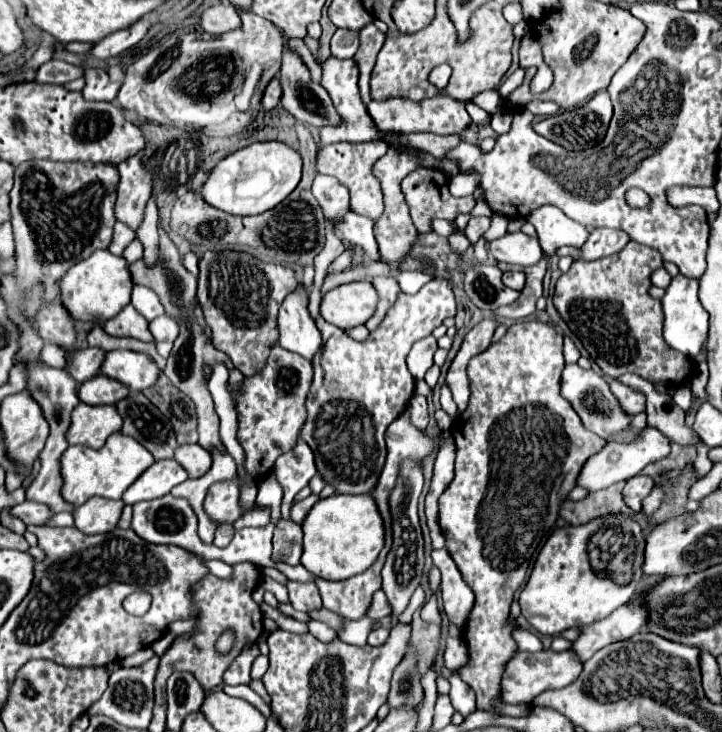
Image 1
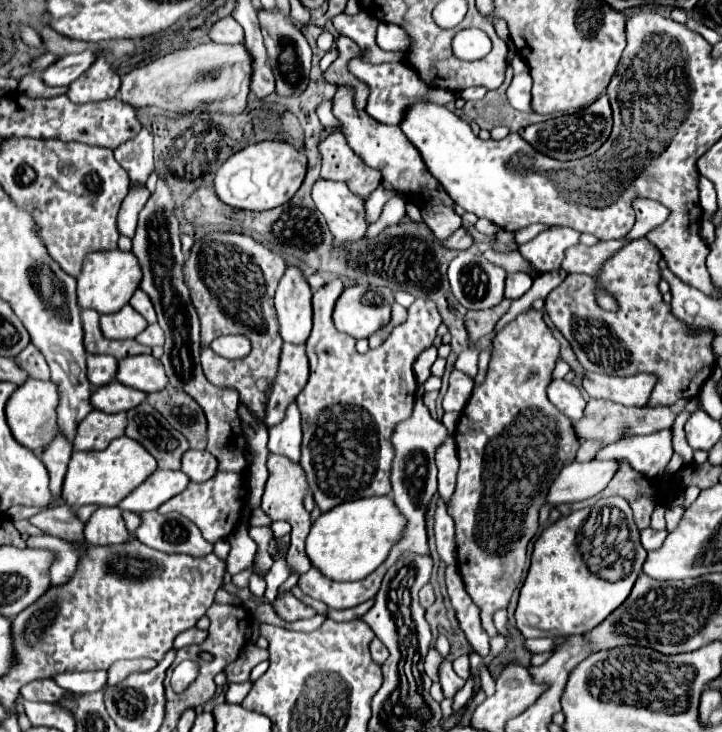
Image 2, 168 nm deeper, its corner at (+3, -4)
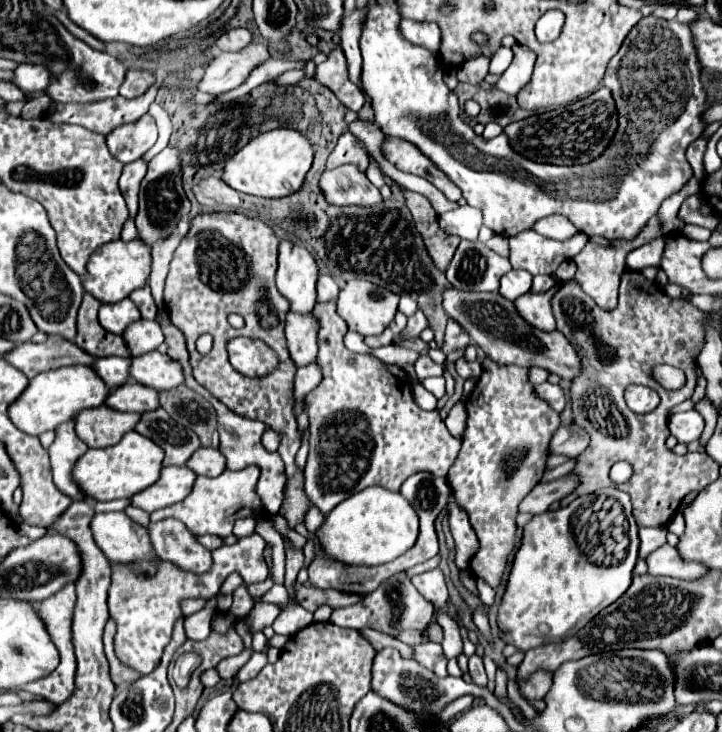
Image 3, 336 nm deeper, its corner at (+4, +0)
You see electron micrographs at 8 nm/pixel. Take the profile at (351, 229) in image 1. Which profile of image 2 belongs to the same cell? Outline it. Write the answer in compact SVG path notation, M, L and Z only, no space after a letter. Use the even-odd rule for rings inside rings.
M381 182L381 186L367 200L367 224L373 224L373 222L379 220L379 216L383 212L383 206L393 196L395 196L395 190L391 186L387 186L387 182Z

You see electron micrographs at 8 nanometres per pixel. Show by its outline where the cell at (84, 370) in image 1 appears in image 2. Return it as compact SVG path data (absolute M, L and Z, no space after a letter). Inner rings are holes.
M87 354L87 378L93 386L105 386L113 382L117 360L105 354Z

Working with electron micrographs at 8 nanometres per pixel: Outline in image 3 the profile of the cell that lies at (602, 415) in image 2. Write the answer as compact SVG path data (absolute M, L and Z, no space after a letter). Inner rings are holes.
M570 424L566 428L558 428L554 432L554 438L550 440L548 452L550 454L562 454L568 458L574 458L578 454L582 454L588 446L588 436L584 430L580 430L578 426Z

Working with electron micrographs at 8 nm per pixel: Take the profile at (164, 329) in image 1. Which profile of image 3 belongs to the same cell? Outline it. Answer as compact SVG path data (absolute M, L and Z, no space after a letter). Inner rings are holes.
M144 320L132 322L124 332L122 338L126 338L126 346L130 346L130 356L136 358L138 354L146 354L156 350L164 342L162 328L156 320Z

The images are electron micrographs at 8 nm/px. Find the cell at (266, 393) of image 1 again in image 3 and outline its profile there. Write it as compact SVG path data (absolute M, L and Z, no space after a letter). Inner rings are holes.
M294 314L286 316L286 340L288 350L296 366L310 364L318 354L318 322L314 322L314 314Z

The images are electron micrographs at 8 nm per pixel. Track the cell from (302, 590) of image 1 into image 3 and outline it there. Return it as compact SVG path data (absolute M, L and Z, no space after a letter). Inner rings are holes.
M270 428L262 436L262 444L266 446L266 450L276 450L280 446L280 440L282 440L282 434L278 434L276 430L270 430Z

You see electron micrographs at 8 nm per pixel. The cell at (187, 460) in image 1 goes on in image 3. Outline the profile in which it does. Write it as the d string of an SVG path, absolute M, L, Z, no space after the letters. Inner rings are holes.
M200 448L188 460L188 468L202 476L218 476L226 470L226 458L220 454L220 450Z

